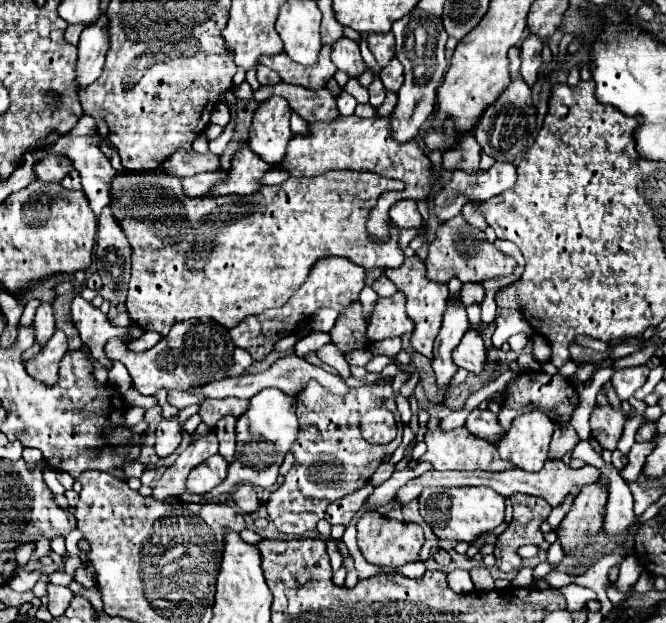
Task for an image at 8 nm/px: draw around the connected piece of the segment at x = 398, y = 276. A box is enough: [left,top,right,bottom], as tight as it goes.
[383,255,449,359]

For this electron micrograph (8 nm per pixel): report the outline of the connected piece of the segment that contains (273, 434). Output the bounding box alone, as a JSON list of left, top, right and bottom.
[203,389,299,500]

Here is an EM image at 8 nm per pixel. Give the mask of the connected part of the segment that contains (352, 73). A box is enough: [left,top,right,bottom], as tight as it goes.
[331,37,365,77]

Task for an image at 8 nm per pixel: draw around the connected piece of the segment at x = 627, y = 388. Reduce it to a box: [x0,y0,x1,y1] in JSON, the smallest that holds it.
[611,365,649,401]

